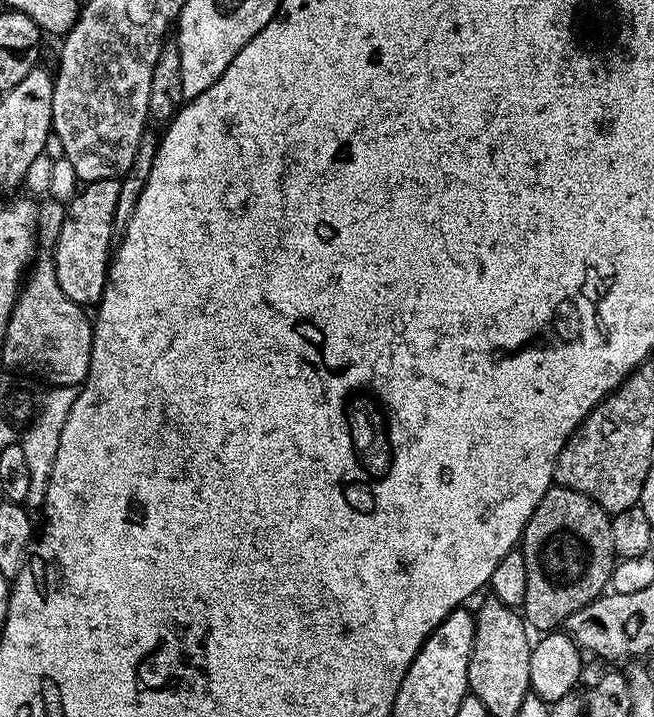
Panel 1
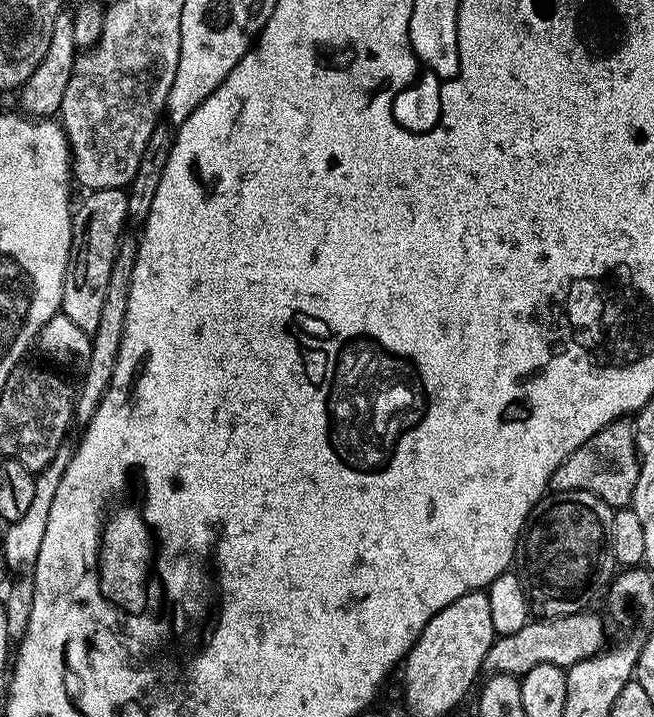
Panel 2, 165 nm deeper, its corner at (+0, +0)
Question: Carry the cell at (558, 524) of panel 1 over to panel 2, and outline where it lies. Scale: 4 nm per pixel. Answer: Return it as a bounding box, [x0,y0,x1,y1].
[514,492,618,617]

